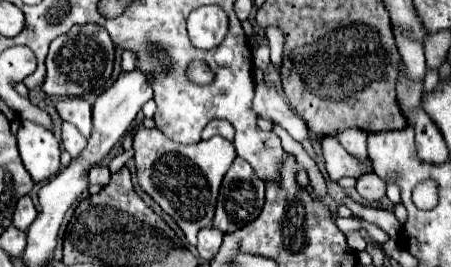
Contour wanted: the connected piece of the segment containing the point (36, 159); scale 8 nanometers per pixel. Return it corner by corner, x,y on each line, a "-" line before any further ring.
21,122
17,130
21,160
35,182
43,182
59,172
59,142
51,130
35,122

